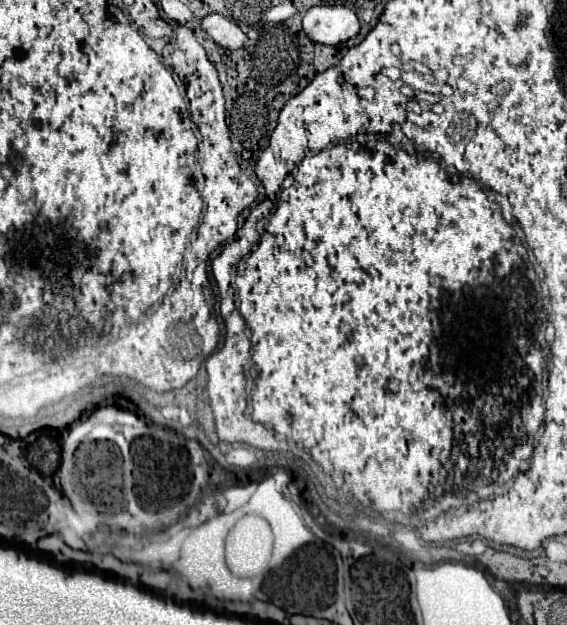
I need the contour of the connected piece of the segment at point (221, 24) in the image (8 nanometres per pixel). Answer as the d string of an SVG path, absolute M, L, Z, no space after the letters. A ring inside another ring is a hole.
M209 14L203 18L201 22L203 30L211 36L211 40L227 50L239 50L243 48L247 36L243 34L243 30L229 18L221 16L221 14Z

